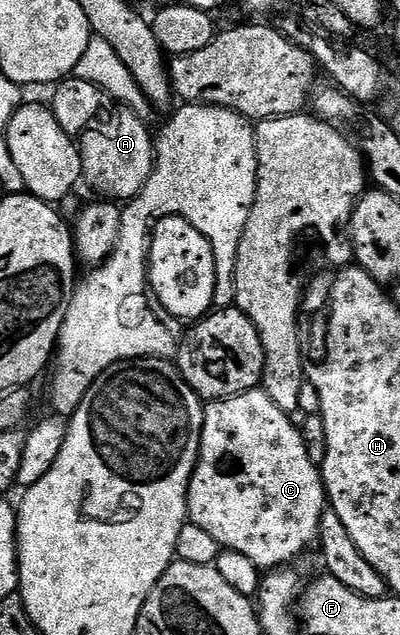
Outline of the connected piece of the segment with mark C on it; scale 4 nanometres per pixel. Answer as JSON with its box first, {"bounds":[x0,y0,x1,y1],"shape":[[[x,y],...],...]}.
{"bounds":[186,387,328,570],"shape":[[[261,387],[209,401],[202,409],[198,461],[186,495],[189,523],[208,530],[223,549],[231,548],[252,558],[259,570],[293,565],[301,552],[313,549],[322,515],[328,511],[319,465],[308,458],[301,427],[290,420],[293,420],[291,413],[280,410]]]}

